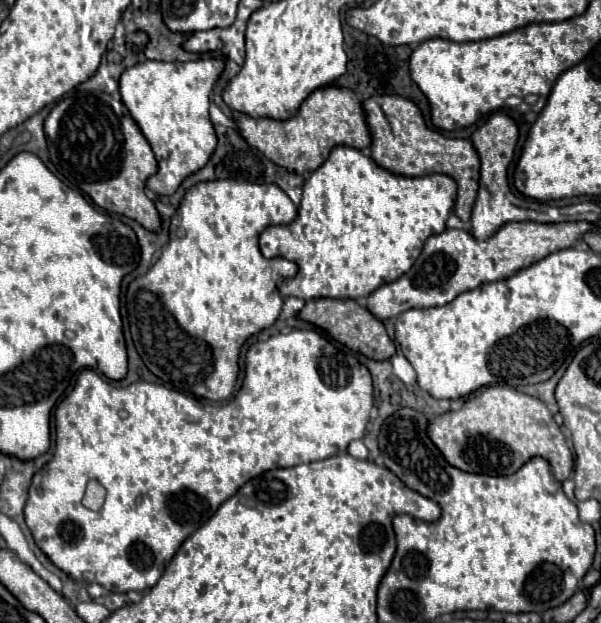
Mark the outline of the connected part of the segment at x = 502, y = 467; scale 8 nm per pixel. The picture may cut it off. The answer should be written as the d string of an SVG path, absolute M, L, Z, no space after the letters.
M494 384L482 388L478 394L470 396L460 410L450 410L432 418L426 432L450 466L472 474L508 476L534 456L542 456L550 462L558 482L570 478L574 468L574 456L546 404L510 386Z

